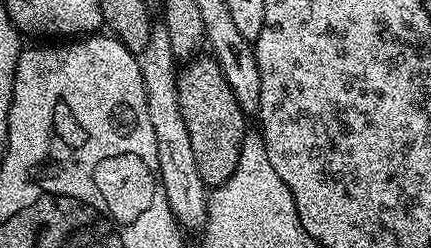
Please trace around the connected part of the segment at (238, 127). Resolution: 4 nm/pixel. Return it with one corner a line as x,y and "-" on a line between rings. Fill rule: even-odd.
201,55
190,60
178,72
177,83
179,108
187,125
199,175
206,187
228,186
231,175
235,175
235,167
239,167
239,155
247,132
247,114
239,107
239,99
235,99
219,63
212,56

